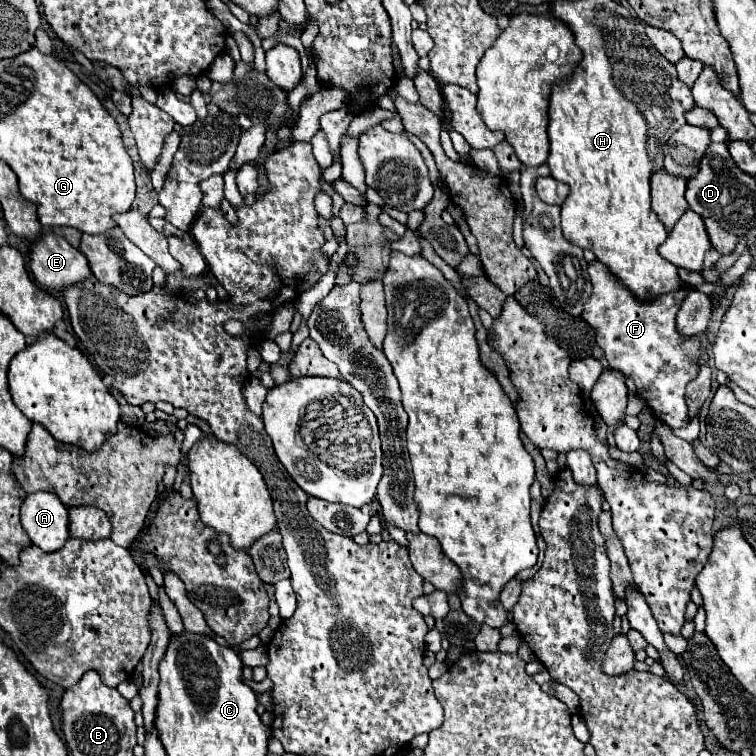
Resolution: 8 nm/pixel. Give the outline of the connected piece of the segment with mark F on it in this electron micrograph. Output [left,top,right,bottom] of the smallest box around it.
[583,263,701,427]

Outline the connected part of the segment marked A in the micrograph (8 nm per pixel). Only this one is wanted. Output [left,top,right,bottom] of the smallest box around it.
[21,491,69,551]

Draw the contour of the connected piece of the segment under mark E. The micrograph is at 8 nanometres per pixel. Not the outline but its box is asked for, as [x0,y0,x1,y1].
[31,231,93,293]

